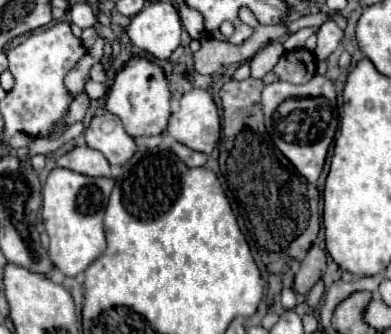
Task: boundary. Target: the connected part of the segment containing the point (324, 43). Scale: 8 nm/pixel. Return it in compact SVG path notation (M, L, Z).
M332 19L326 21L324 25L320 25L320 29L318 29L318 45L316 45L316 49L314 49L316 61L328 59L328 55L334 53L336 47L340 45L342 35L344 35L344 31L342 31Z

